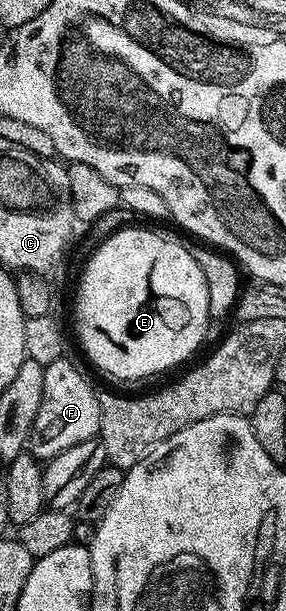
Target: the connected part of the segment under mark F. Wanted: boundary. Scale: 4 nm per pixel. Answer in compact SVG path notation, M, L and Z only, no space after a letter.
M68 357L60 358L45 367L43 376L43 404L31 428L28 453L39 460L59 456L67 448L88 438L97 438L101 428L101 413L97 390L81 375L81 370Z

